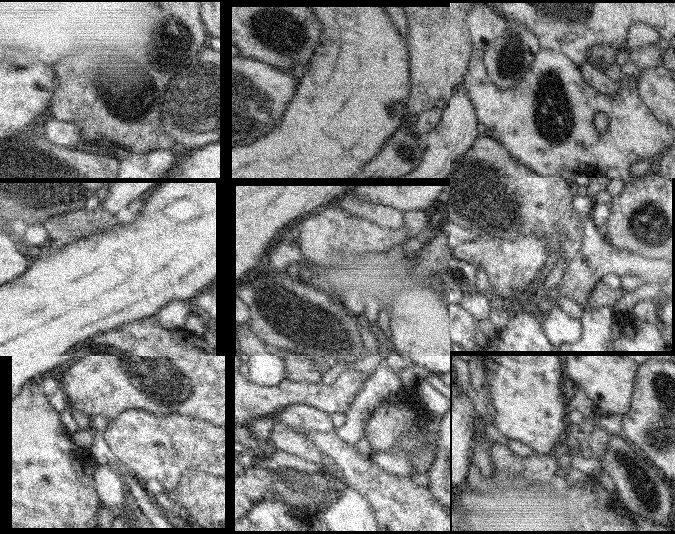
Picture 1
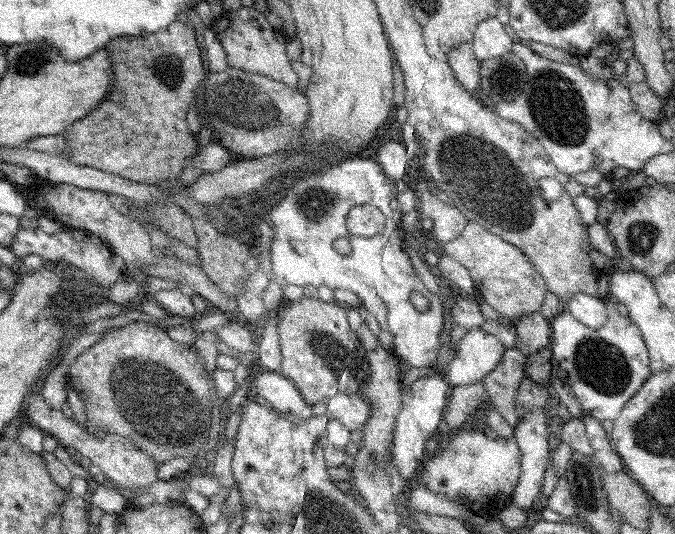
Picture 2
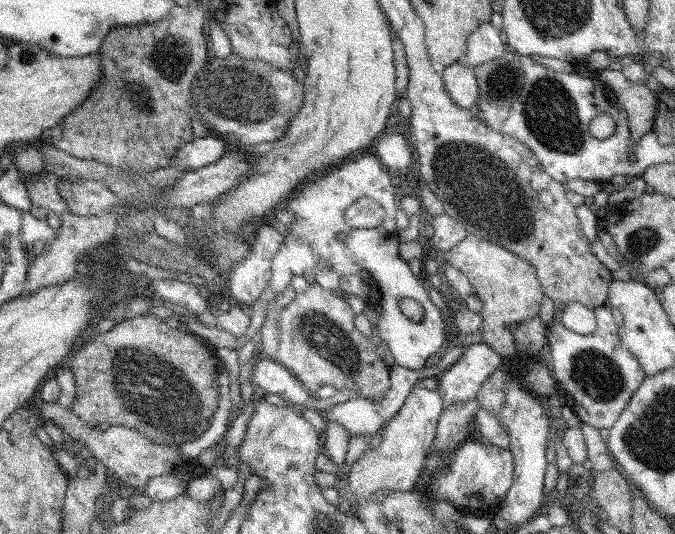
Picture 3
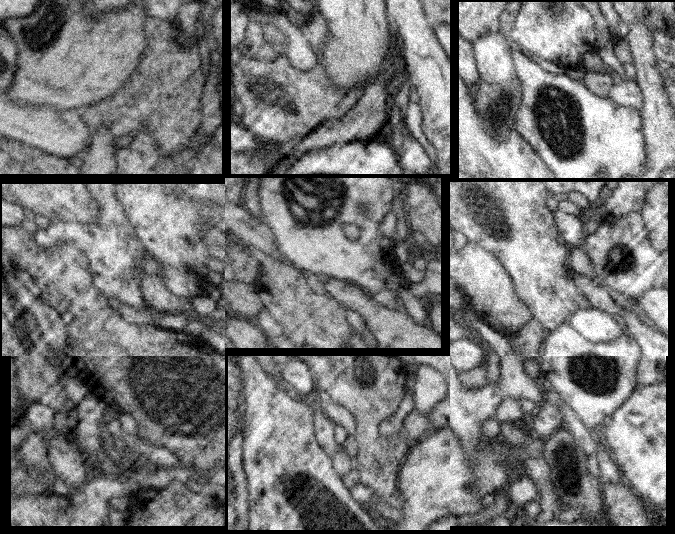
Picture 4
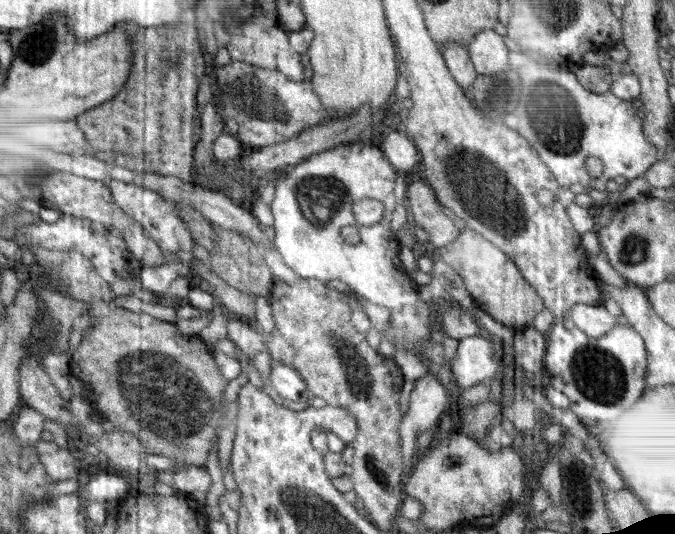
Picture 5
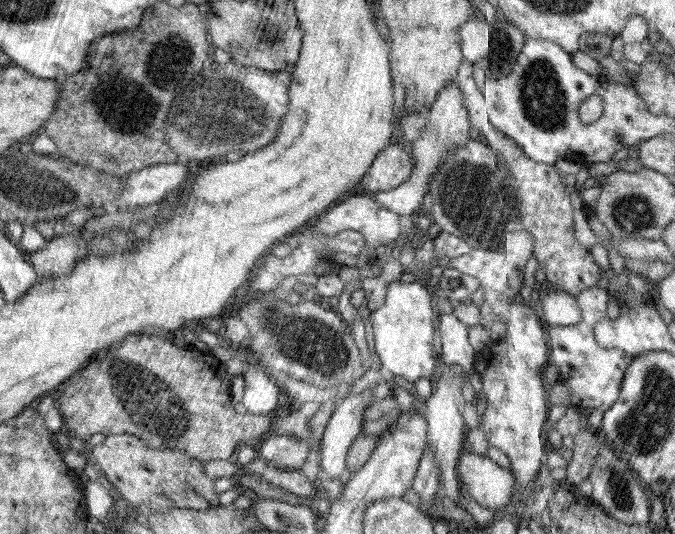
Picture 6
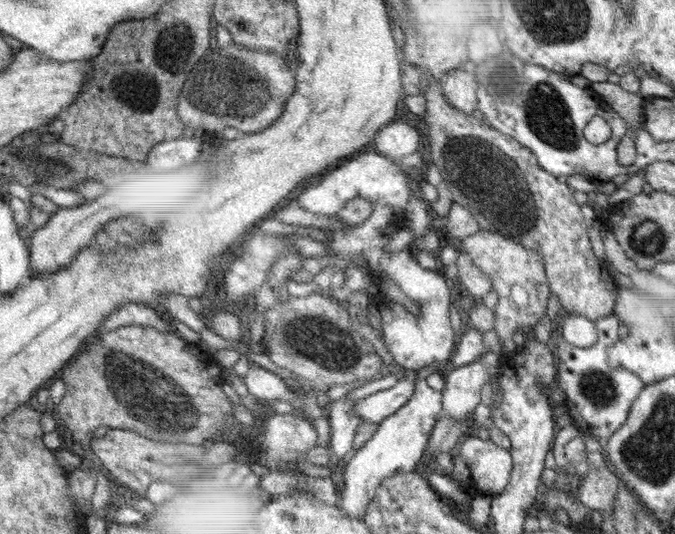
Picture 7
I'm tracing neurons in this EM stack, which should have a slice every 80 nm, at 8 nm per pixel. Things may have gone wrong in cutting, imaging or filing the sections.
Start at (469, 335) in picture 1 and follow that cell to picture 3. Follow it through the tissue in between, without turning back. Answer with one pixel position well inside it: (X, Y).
(358, 417)

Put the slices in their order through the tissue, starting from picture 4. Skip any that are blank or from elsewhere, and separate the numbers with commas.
4, 5, 2, 3, 7, 6, 1

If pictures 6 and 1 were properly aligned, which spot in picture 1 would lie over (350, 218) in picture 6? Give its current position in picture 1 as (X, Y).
(358, 207)

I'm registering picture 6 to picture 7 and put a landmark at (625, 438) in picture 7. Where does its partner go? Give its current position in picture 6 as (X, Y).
(615, 415)

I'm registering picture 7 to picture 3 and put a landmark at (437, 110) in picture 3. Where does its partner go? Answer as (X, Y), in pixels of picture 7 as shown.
(444, 106)

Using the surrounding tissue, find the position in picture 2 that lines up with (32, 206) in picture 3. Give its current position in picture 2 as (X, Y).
(29, 215)

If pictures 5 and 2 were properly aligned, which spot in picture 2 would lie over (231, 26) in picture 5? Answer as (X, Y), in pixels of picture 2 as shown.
(228, 35)

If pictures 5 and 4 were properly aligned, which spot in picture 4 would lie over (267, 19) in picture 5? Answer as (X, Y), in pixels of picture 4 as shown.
(275, 7)

